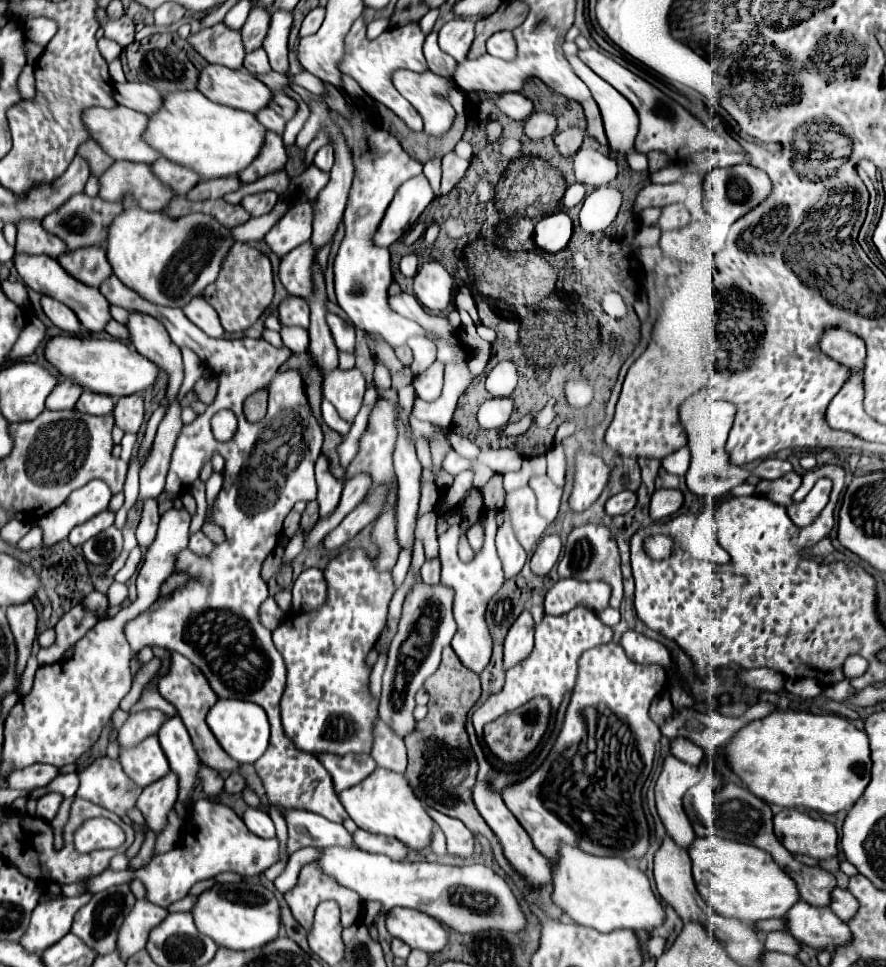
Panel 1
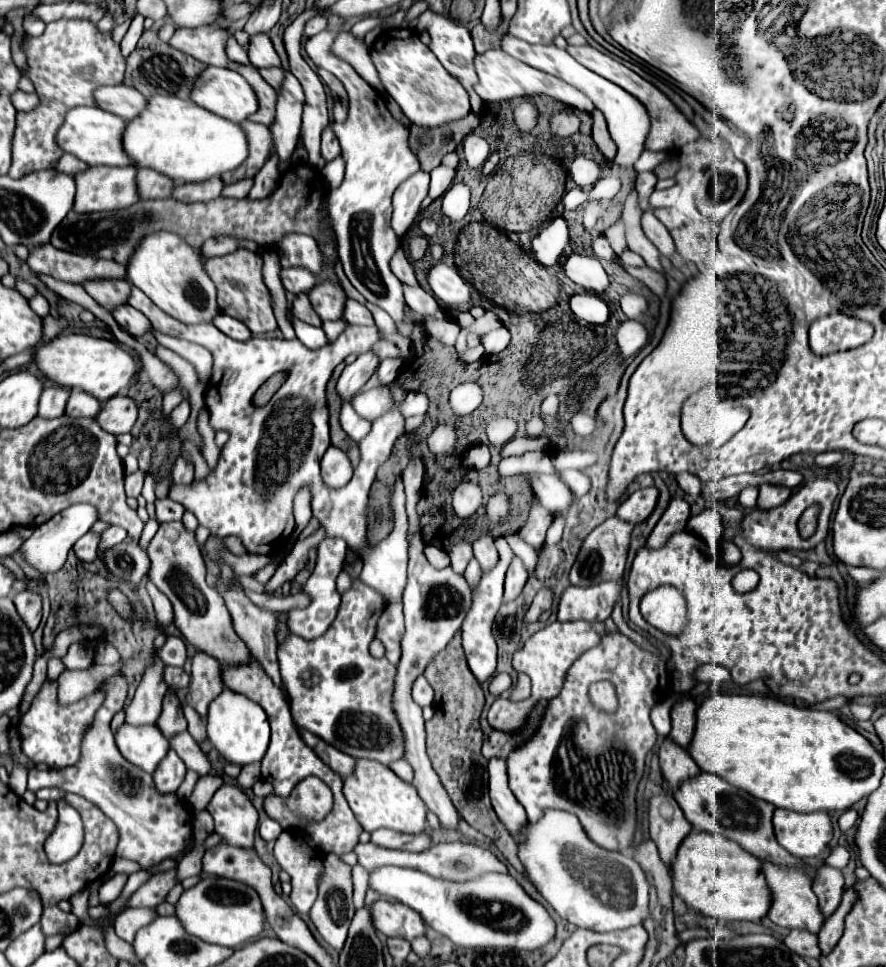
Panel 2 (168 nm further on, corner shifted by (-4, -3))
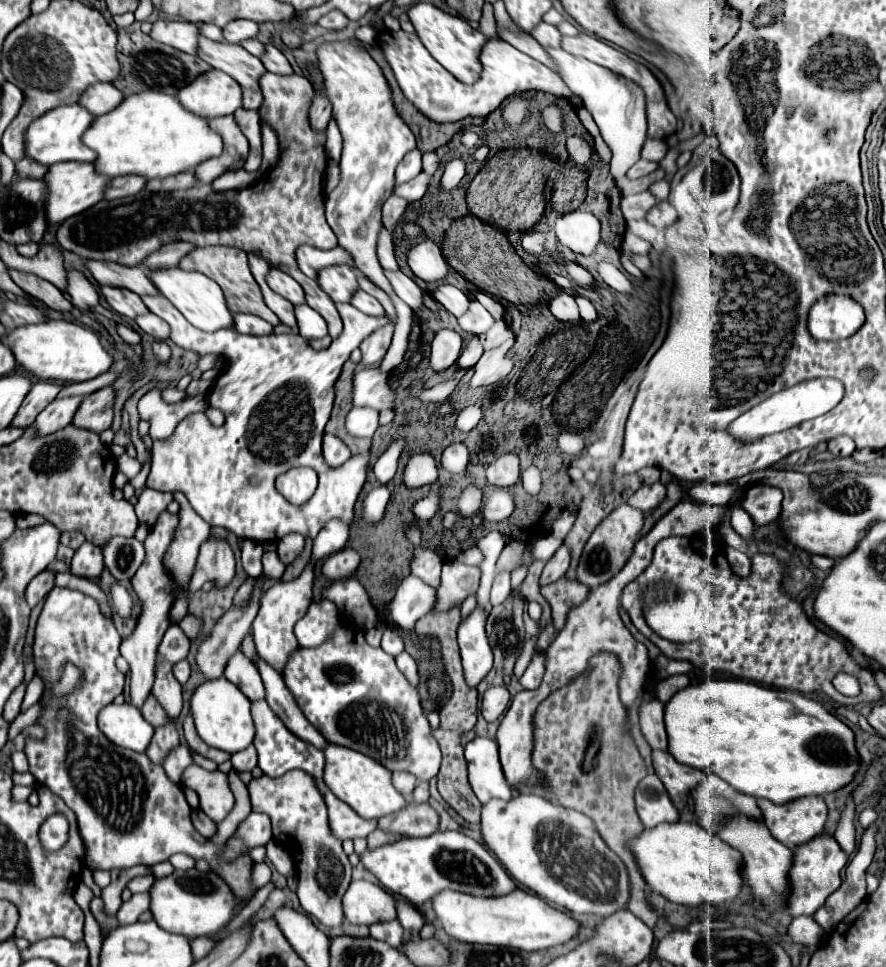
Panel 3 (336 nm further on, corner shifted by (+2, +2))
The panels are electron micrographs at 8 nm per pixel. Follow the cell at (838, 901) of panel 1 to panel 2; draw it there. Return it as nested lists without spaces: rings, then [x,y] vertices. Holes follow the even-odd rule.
[[[827,864],[819,866],[815,872],[815,880],[813,880],[813,890],[819,898],[819,910],[823,912],[823,916],[831,916],[843,896],[843,874],[841,870],[835,870]]]

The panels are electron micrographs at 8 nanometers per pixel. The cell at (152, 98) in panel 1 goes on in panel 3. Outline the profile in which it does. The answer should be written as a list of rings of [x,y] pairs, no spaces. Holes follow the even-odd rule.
[[[93,83],[81,95],[79,105],[83,105],[85,109],[89,109],[97,115],[105,115],[105,113],[113,111],[117,105],[121,105],[123,99],[125,99],[125,93],[121,89],[117,89],[113,83]]]

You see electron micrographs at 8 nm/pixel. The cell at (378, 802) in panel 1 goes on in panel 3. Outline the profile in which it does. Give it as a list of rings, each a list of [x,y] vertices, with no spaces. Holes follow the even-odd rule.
[[[327,745],[325,749],[325,783],[363,819],[381,819],[401,811],[407,805],[407,799],[393,787],[389,769],[359,751],[339,745]]]

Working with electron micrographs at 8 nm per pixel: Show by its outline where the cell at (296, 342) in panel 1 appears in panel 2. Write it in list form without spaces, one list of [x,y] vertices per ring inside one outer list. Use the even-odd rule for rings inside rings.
[[[299,318],[293,320],[293,326],[295,326],[295,332],[297,332],[297,338],[307,346],[307,348],[321,348],[327,344],[327,336],[323,332],[323,328],[317,328],[317,326],[311,326]]]

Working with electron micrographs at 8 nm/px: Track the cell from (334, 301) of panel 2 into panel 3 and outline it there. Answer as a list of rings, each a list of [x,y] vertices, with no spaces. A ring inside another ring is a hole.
[[[333,265],[333,267],[321,269],[317,283],[335,305],[349,303],[353,293],[359,289],[355,269],[349,265]]]

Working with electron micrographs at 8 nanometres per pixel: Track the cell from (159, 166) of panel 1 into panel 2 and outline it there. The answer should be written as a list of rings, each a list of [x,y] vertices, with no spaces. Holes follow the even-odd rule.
[[[141,168],[137,172],[137,182],[139,182],[139,198],[149,200],[149,198],[169,198],[173,190],[173,180],[155,172]]]

